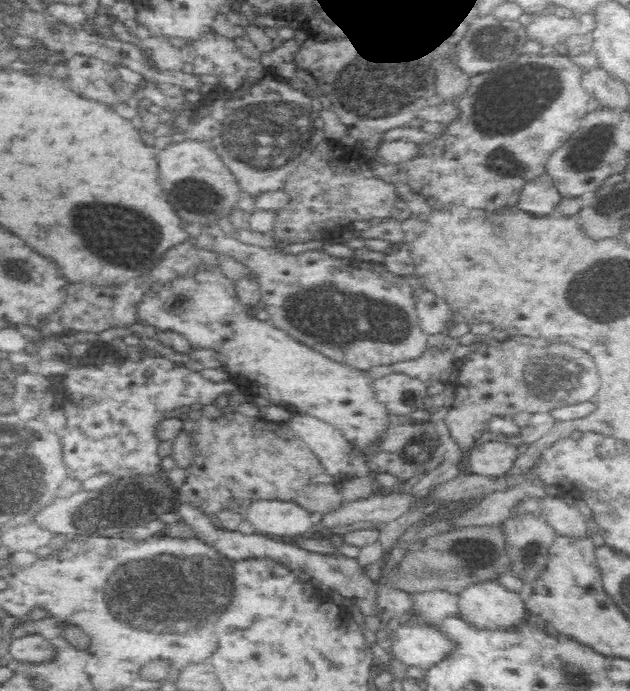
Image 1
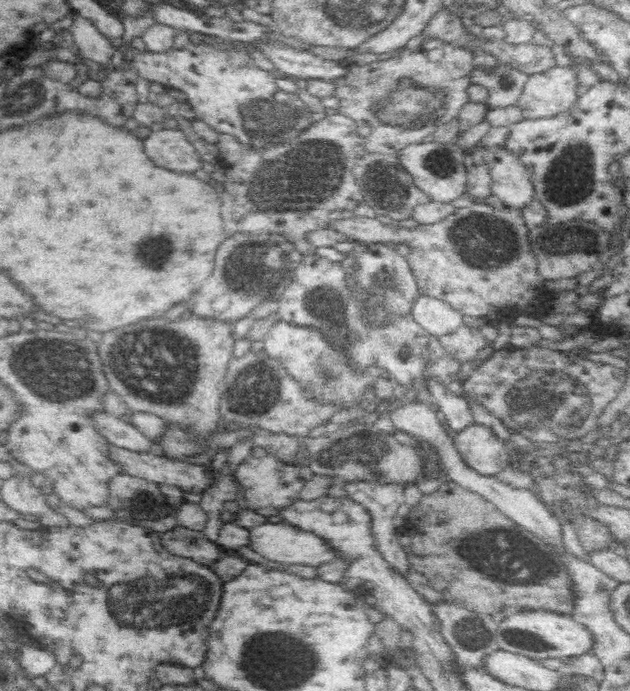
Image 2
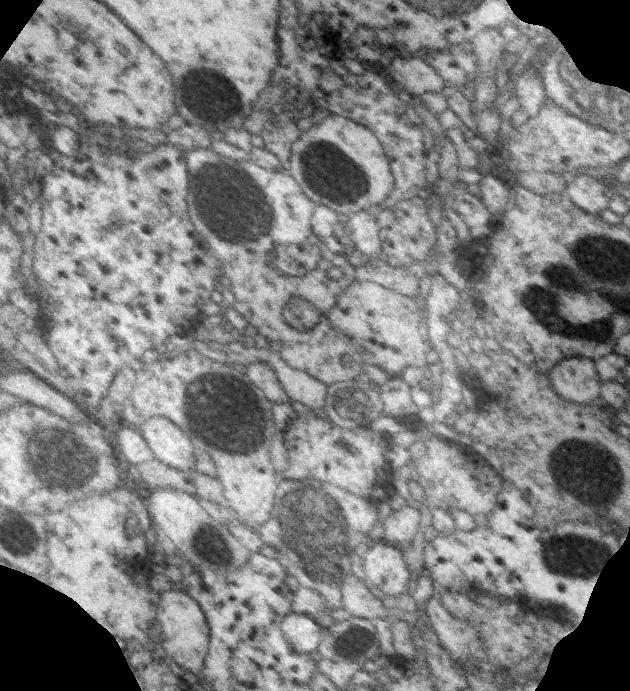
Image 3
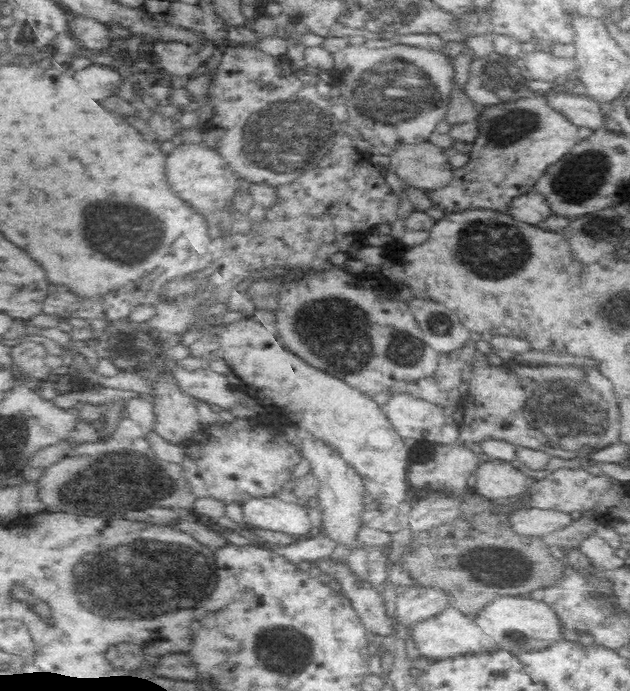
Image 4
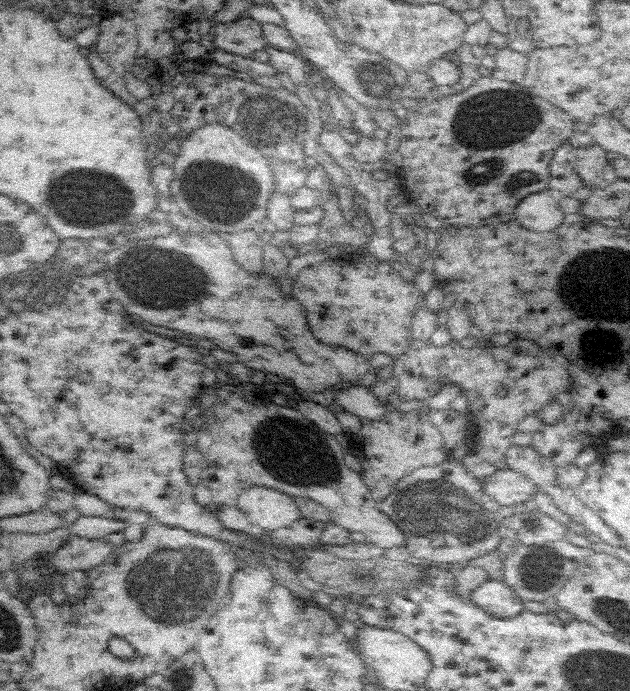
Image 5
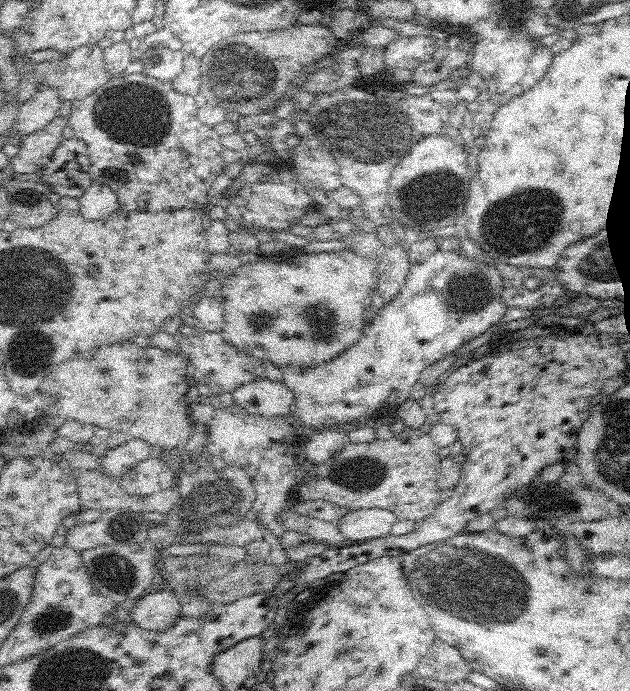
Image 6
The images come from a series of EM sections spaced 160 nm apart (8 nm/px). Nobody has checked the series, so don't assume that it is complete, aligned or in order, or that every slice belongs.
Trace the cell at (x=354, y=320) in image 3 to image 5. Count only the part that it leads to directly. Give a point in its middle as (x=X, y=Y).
(x=367, y=307)

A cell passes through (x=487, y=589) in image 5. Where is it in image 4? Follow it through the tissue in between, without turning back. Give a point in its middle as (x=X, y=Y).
(x=518, y=624)

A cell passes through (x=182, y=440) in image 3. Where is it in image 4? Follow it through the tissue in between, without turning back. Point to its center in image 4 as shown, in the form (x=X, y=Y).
(x=270, y=514)

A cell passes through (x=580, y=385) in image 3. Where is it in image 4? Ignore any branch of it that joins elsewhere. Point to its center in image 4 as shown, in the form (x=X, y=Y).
(x=531, y=208)

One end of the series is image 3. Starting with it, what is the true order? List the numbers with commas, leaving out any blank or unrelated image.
3, 5, 6, 1, 4, 2

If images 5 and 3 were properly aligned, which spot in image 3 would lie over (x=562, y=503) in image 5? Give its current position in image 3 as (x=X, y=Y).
(x=418, y=608)

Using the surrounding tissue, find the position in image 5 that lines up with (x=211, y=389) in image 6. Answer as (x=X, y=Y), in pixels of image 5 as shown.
(x=434, y=408)

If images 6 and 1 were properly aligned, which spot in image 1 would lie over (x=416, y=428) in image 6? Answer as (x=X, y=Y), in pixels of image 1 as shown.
(x=215, y=402)

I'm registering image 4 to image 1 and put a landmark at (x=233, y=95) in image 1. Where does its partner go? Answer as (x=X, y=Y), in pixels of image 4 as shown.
(x=252, y=100)

